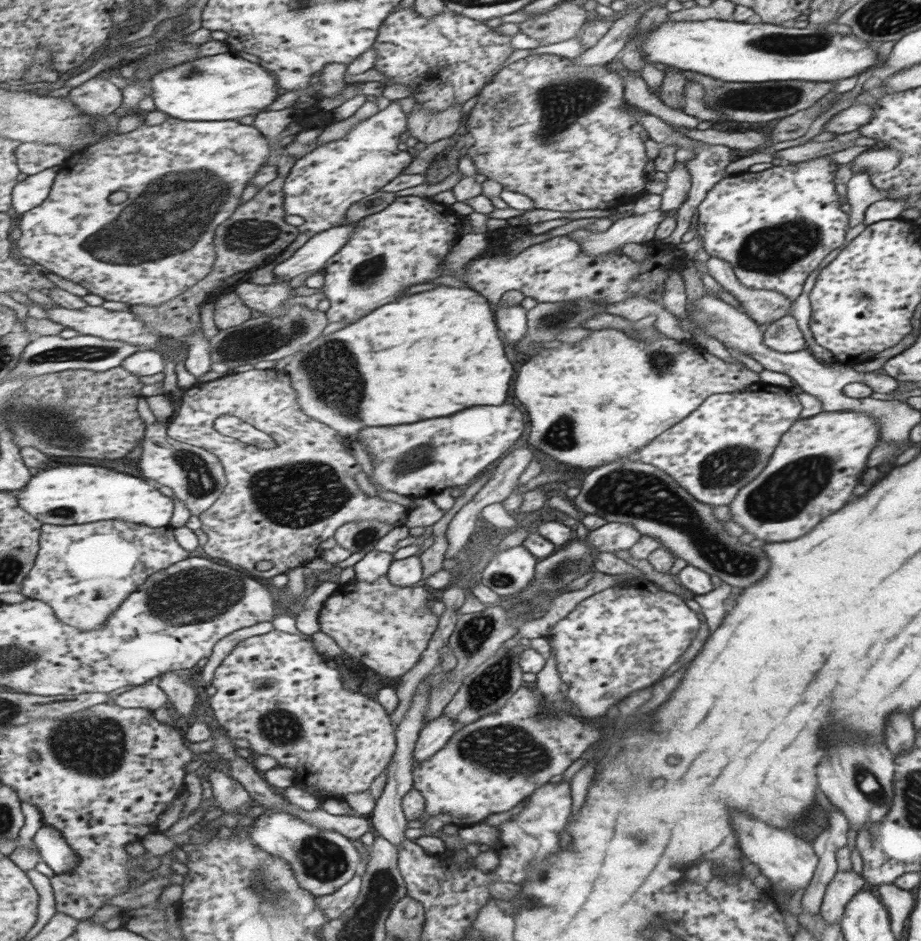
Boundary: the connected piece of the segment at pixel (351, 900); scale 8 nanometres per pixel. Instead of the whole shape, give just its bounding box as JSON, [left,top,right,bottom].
[317,874,363,921]

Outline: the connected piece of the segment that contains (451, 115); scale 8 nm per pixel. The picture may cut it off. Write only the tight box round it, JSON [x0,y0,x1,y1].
[407,105,463,145]

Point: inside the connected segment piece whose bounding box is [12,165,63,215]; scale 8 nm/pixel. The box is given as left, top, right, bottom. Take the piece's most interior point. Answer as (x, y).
(31, 192)

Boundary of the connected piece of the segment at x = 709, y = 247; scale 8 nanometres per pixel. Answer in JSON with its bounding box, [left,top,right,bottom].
[696,156,847,300]

